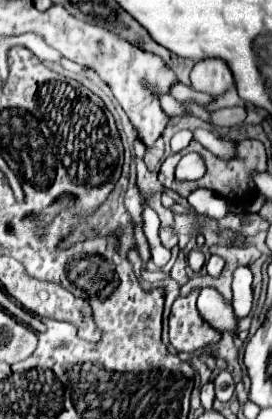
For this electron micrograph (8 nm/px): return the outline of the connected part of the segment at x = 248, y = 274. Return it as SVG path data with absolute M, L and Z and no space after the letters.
M238 267L232 281L232 307L236 317L244 319L252 313L252 271L248 267Z

